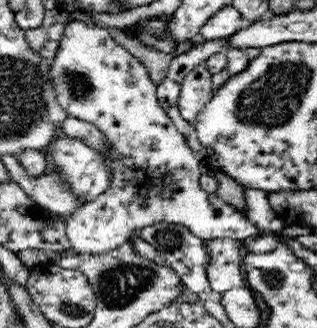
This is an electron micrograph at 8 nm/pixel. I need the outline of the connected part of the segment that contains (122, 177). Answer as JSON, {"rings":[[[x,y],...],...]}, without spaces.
{"rings":[[[72,20],[65,25],[59,40],[59,50],[50,61],[49,74],[54,85],[57,103],[68,116],[85,120],[103,132],[112,150],[111,157],[105,157],[109,167],[109,188],[95,200],[83,202],[76,212],[65,220],[66,235],[74,253],[101,254],[115,250],[125,244],[133,231],[152,227],[161,222],[179,225],[203,240],[246,239],[262,234],[242,210],[227,204],[216,193],[207,193],[201,186],[200,161],[185,143],[184,136],[177,130],[171,118],[159,105],[156,85],[141,61],[123,48],[104,27],[95,27],[82,21]]]}

